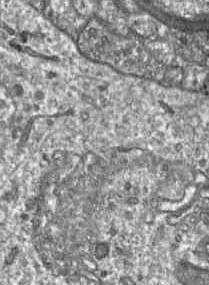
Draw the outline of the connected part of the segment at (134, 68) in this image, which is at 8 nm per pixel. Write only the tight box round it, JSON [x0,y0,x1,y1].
[77,17,167,82]

